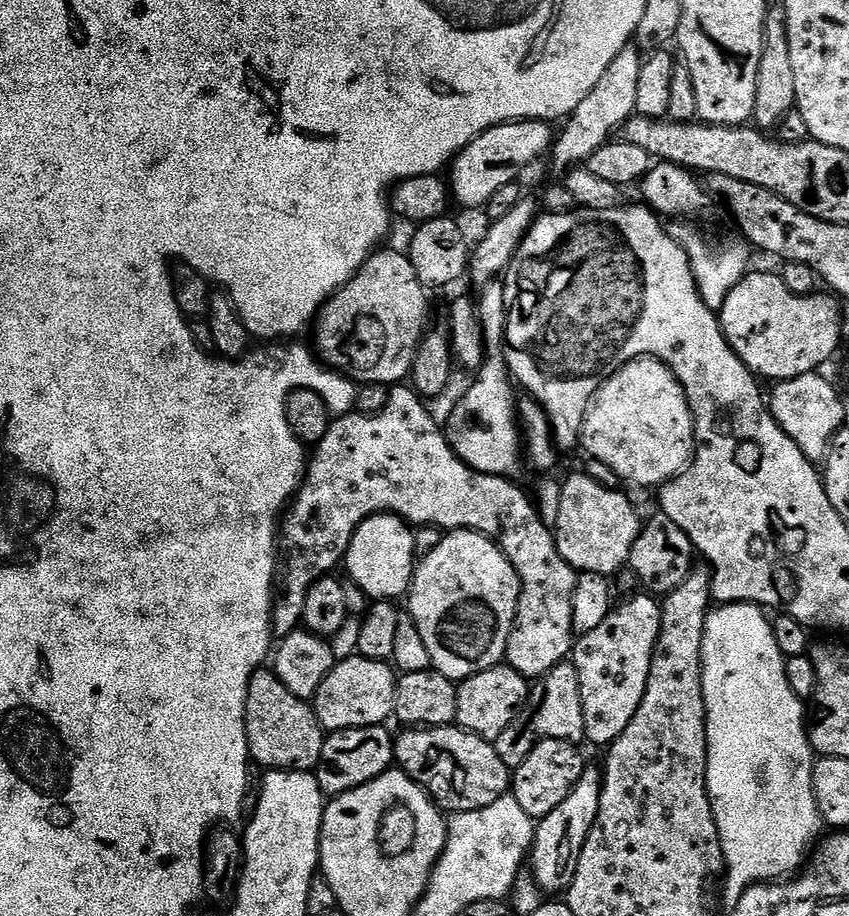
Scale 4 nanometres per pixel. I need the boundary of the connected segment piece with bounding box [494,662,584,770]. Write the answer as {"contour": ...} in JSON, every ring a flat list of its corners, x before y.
{"contour":[[565,662,554,666,546,675,539,677,531,685,524,707,502,730,495,740,498,758,506,762,509,770,514,770,526,762,530,750,543,740,567,740,569,744,579,745,584,740,584,719,582,718,582,690,578,682,578,670,572,663]]}

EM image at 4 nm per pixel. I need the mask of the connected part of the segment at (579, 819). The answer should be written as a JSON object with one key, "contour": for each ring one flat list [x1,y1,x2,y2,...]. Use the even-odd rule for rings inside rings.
{"contour":[[585,767,582,778,570,790,566,798,557,809,550,810,536,824,536,836,532,839,532,851,530,853,531,875,545,893,563,893,572,885,574,874,578,870,578,858,582,854,582,846,586,846,586,838,594,826,594,818,598,818,598,806,604,777,599,767]]}

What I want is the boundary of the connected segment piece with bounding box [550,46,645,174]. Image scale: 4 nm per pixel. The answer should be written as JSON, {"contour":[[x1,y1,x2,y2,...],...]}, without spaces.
{"contour":[[629,46,621,50,618,58,614,58,610,66,606,66,606,74,598,78,598,86,594,86,594,90,590,90,590,94,582,98,578,110,574,110,571,117,563,121,564,129,561,132,559,129,550,149,552,164,561,174,583,165,590,154,594,154,594,150,613,139,623,124,636,115,638,77,642,75,644,61,645,57,639,47]]}

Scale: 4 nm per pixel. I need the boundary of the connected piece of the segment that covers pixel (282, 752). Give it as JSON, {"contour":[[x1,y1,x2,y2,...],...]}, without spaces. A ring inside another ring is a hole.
{"contour":[[253,671,248,677,248,697,244,711,244,725,248,739,248,755,261,764,261,769,278,772,312,772,322,758,322,746,326,735,324,727,318,722,316,709,311,703,298,698,277,678,275,671]]}

